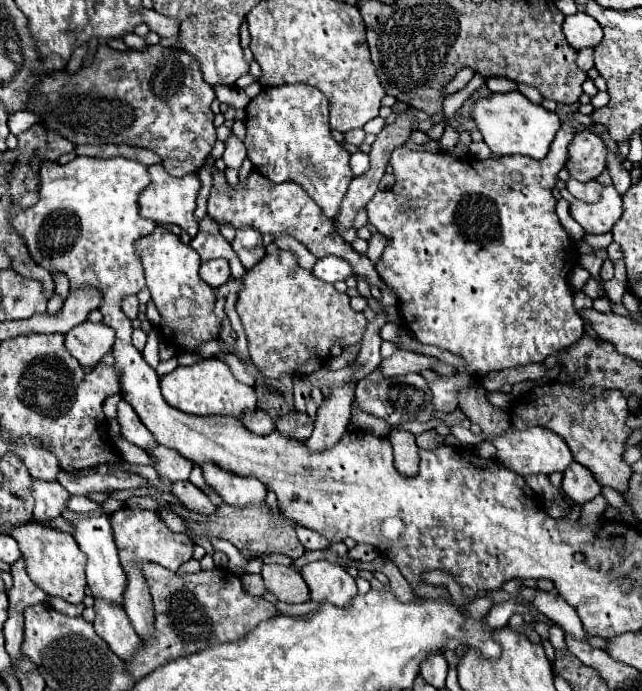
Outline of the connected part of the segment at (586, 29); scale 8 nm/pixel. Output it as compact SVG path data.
M585 12L565 16L563 34L575 50L595 48L603 40L603 28L599 26L599 22L595 18L591 18Z

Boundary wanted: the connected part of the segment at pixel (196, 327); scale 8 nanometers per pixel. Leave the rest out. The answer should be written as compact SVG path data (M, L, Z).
M155 226L151 234L143 236L135 244L145 270L147 288L161 314L159 330L163 340L181 350L195 350L201 342L217 340L221 334L221 322L213 312L213 288L209 288L199 278L199 254L163 226Z

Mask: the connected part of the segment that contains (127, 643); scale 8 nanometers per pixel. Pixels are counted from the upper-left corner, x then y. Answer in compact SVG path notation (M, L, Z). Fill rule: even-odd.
M95 600L97 618L93 622L99 636L109 644L109 648L125 662L133 662L137 648L141 646L141 638L133 630L127 614L117 604L105 604L103 600Z

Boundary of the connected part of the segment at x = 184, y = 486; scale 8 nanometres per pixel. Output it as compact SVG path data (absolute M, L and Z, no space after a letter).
M175 482L171 486L171 494L177 496L177 500L187 508L187 510L193 510L193 512L201 512L201 514L209 514L209 512L215 512L215 506L211 504L211 500L193 484L189 482Z

